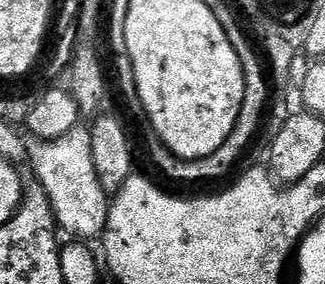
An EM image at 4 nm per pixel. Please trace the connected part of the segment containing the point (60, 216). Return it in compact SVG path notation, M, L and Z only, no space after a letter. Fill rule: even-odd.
M78 126L53 140L35 140L27 148L36 181L47 192L60 229L81 240L102 235L109 219L111 200L97 178L91 155L90 129Z

